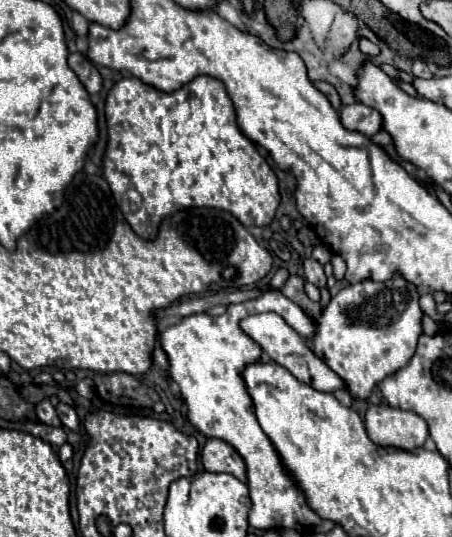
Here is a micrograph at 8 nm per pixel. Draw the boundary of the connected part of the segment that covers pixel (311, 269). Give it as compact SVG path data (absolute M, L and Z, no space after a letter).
M305 258L303 260L303 270L305 270L305 280L315 284L317 288L325 286L327 280L325 280L325 274L323 274L323 266L315 258Z

